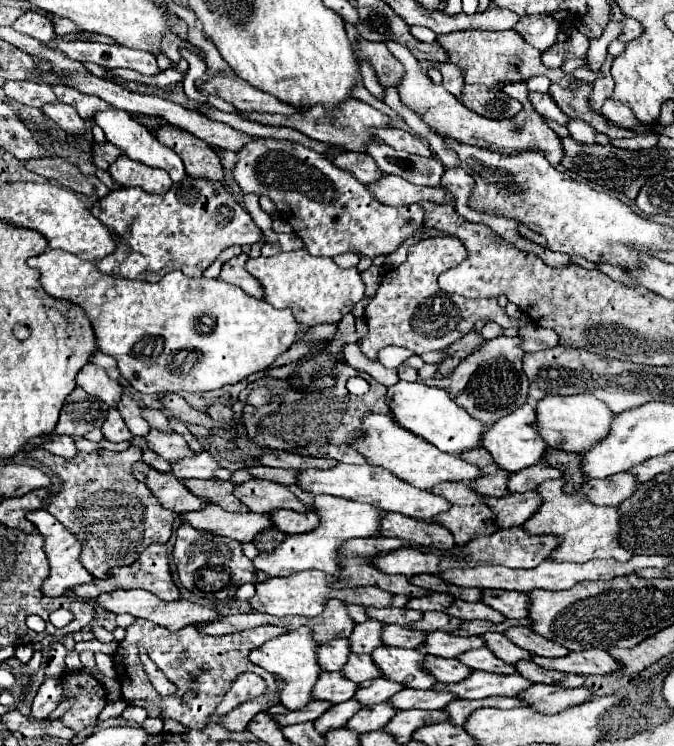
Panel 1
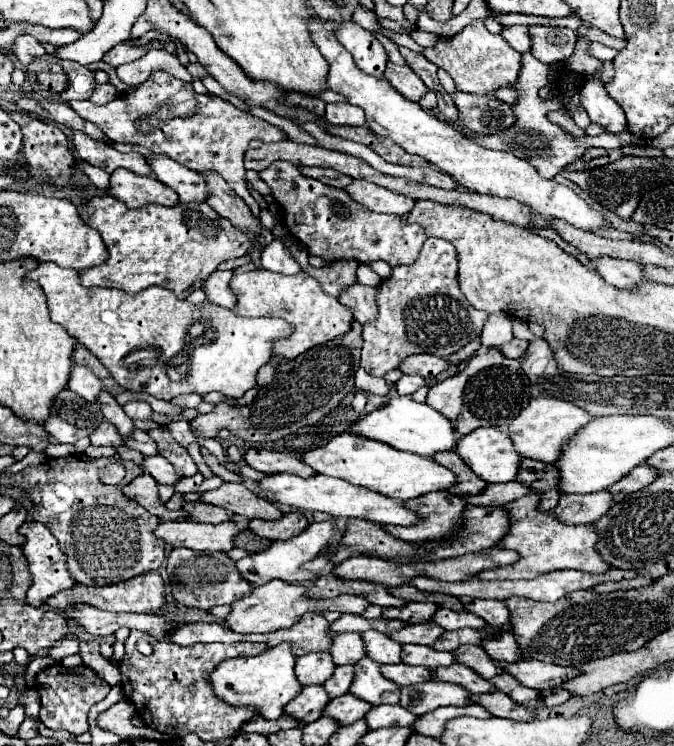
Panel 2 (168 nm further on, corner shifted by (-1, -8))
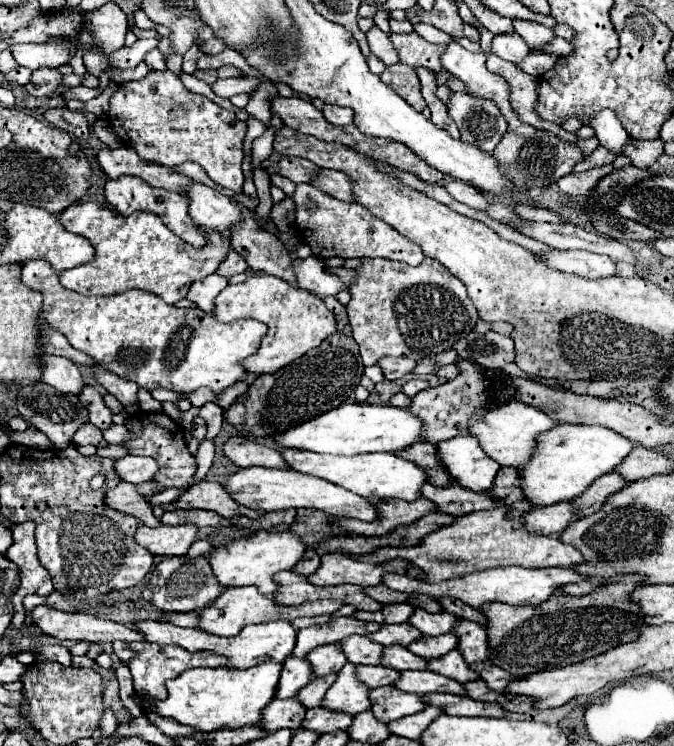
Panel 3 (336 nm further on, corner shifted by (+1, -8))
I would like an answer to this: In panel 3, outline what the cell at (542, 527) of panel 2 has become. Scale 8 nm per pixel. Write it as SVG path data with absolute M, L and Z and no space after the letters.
M496 506L490 510L470 512L456 518L450 526L442 526L430 532L422 544L406 548L378 548L376 552L354 556L354 560L380 564L386 560L404 558L422 570L422 580L438 582L448 580L450 576L462 576L466 572L480 572L496 566L522 566L522 568L548 568L548 566L576 566L582 564L582 554L562 544L554 536L534 536L526 534L522 520L506 520L506 508Z

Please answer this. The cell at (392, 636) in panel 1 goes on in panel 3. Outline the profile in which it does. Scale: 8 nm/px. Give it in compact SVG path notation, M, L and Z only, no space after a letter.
M348 636L346 640L338 642L340 650L344 652L346 660L354 666L358 664L378 664L384 646L374 644L368 636Z

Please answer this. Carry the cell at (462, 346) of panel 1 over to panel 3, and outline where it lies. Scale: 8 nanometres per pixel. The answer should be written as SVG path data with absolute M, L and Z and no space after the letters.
M384 356L384 358L378 360L378 366L382 368L386 380L400 380L406 374L412 372L412 368L416 366L416 360L414 358L406 358L406 356L400 356L400 358Z

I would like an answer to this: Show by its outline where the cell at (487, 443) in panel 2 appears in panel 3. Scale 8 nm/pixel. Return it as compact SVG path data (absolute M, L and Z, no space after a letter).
M462 434L436 444L440 464L446 472L466 490L488 492L498 472L498 464L484 456L478 440L470 434Z

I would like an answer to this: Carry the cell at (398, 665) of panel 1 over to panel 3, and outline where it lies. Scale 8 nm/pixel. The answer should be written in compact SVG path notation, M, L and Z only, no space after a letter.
M346 664L338 672L336 682L326 692L320 706L326 710L332 710L332 712L344 712L344 714L356 716L360 712L370 710L368 692L370 690L356 678L356 666Z

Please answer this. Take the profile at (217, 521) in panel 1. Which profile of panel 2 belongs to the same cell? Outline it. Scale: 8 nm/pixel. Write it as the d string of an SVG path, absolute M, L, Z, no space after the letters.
M176 520L160 522L156 536L172 546L186 546L190 550L232 550L234 536L238 534L238 524L228 520L222 524L208 524L196 520Z

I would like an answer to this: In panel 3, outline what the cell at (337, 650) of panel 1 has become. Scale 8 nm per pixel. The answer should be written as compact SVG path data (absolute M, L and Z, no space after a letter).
M296 656L286 658L282 664L276 698L294 698L310 680L314 680L314 672L304 658L296 658Z

